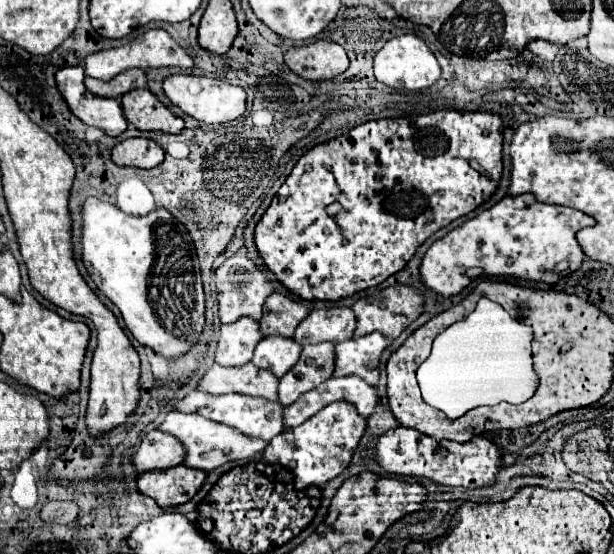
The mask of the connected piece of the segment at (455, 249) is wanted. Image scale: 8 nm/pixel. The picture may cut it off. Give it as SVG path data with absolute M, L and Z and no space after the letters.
M529 193L505 197L491 209L481 211L477 217L431 243L421 259L419 277L427 289L443 297L461 293L461 289L473 281L467 277L467 269L473 267L479 267L491 277L515 277L551 285L573 273L583 263L585 255L575 233L587 225L595 225L595 219L577 209L539 203Z

